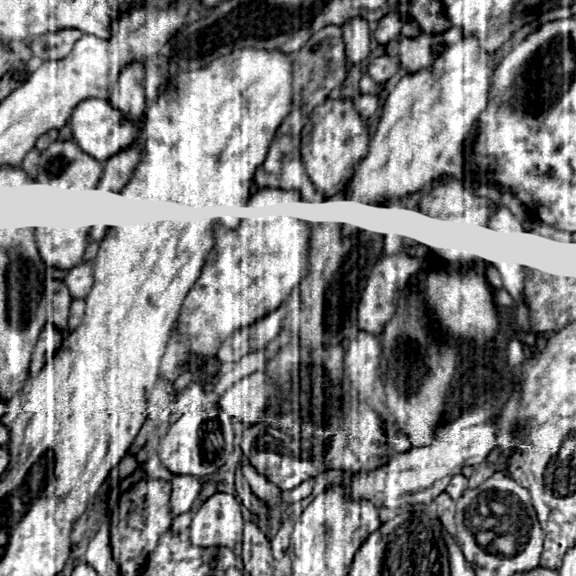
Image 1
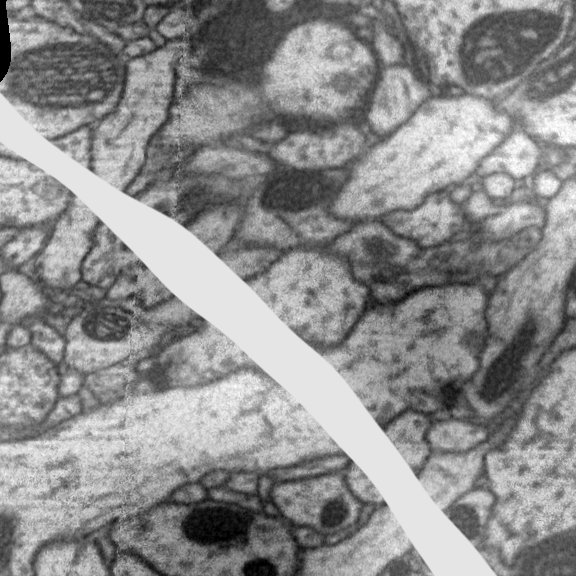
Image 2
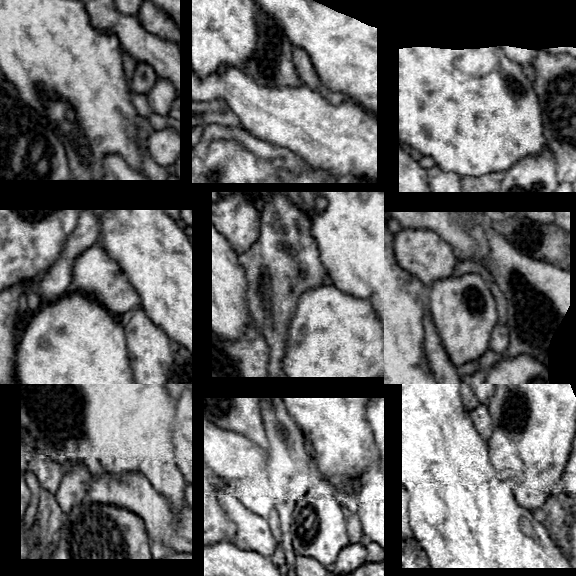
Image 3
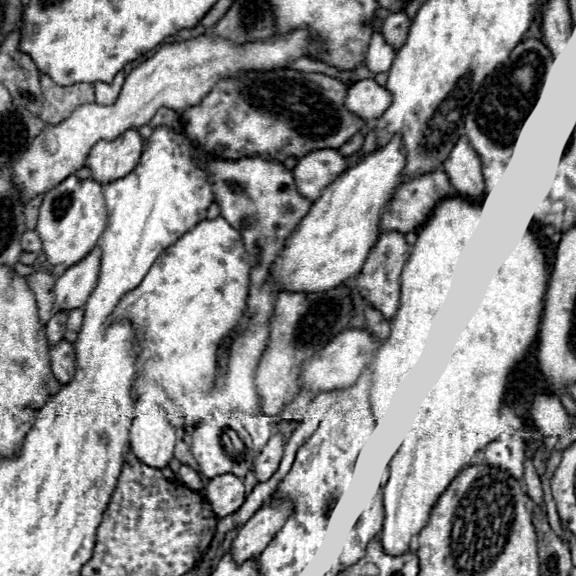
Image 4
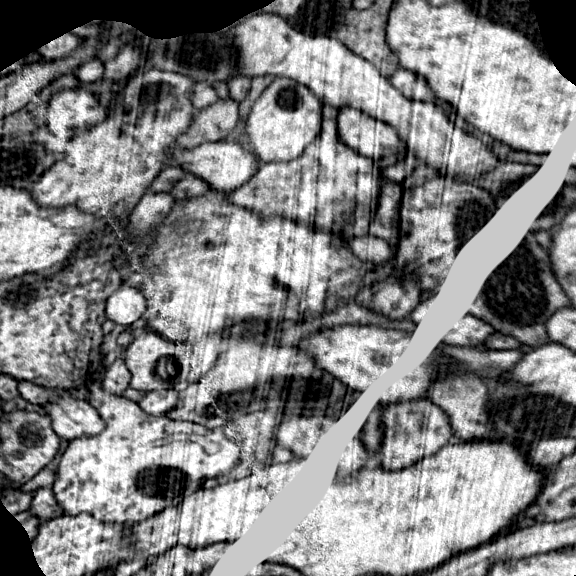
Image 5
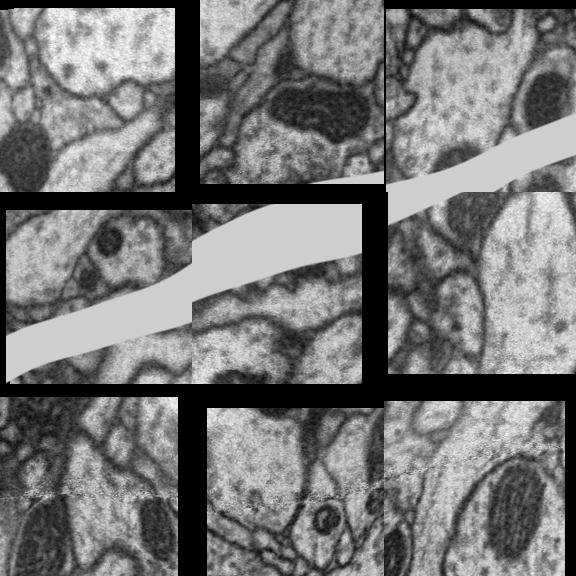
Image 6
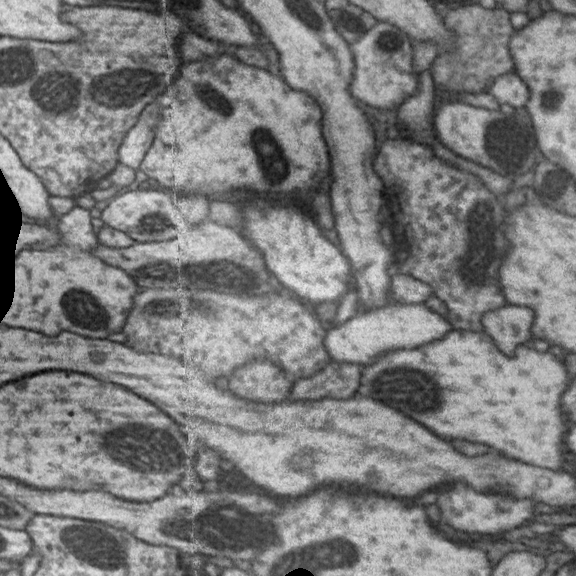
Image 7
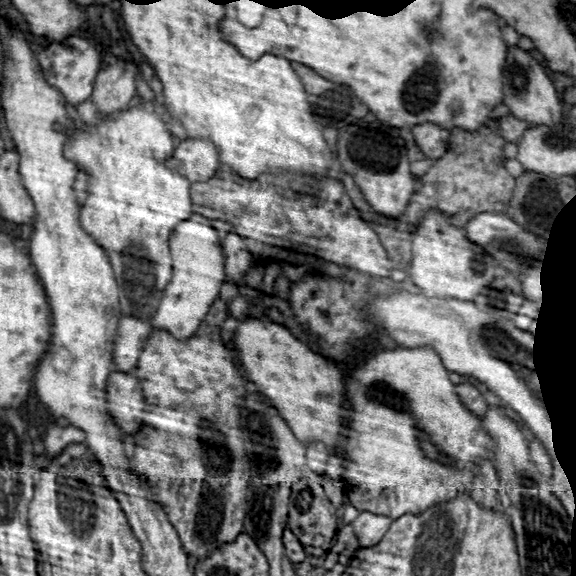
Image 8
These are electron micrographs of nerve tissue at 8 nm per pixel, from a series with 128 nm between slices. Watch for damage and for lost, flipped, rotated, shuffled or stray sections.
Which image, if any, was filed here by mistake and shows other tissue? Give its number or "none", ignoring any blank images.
none

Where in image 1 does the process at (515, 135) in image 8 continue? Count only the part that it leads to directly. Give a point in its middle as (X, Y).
(1, 60)

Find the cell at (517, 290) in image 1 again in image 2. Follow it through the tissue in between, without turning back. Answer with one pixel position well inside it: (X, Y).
(388, 49)

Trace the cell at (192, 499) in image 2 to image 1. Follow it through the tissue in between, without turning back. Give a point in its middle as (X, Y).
(50, 341)

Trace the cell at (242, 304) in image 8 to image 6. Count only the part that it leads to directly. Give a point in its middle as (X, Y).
(459, 313)

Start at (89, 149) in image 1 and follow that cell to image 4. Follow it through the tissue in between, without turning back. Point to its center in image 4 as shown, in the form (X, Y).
(108, 162)

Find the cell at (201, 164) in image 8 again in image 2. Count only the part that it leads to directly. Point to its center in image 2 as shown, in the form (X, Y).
(499, 185)

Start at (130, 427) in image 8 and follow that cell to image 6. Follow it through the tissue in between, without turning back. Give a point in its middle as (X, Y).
(440, 410)

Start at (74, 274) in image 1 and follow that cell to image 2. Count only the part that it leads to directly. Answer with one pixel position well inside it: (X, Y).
(248, 483)

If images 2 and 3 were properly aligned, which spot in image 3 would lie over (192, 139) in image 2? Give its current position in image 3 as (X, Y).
(160, 448)

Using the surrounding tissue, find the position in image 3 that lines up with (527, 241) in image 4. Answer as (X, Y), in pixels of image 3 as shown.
(45, 297)

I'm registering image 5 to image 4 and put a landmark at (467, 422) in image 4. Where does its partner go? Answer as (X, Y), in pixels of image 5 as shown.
(328, 554)

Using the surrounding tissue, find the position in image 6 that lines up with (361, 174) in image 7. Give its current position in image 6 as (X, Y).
(232, 302)

